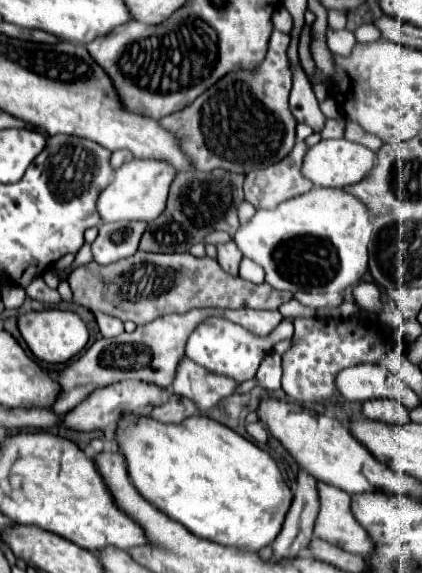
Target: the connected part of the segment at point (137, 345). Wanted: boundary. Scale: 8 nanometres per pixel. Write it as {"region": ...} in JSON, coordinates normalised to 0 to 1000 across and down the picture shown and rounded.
{"region":[[[455,539],[431,550],[412,546],[412,550],[374,553],[341,571],[322,571],[322,578],[313,578],[313,581],[289,581],[265,592],[232,592],[218,606],[209,606],[209,613],[185,630],[175,630],[166,640],[156,640],[142,651],[137,665],[147,672],[147,686],[128,707],[128,721],[156,724],[185,703],[194,703],[199,693],[209,693],[223,679],[237,679],[237,675],[251,675],[251,672],[265,672],[265,668],[280,668],[294,661],[332,661],[332,665],[351,665],[351,668],[398,679],[412,668],[422,637],[436,623],[445,588],[493,553],[526,553],[550,564],[564,564],[578,574],[588,574],[592,581],[602,581],[607,588],[635,588],[668,560],[668,550],[659,543]]]}

